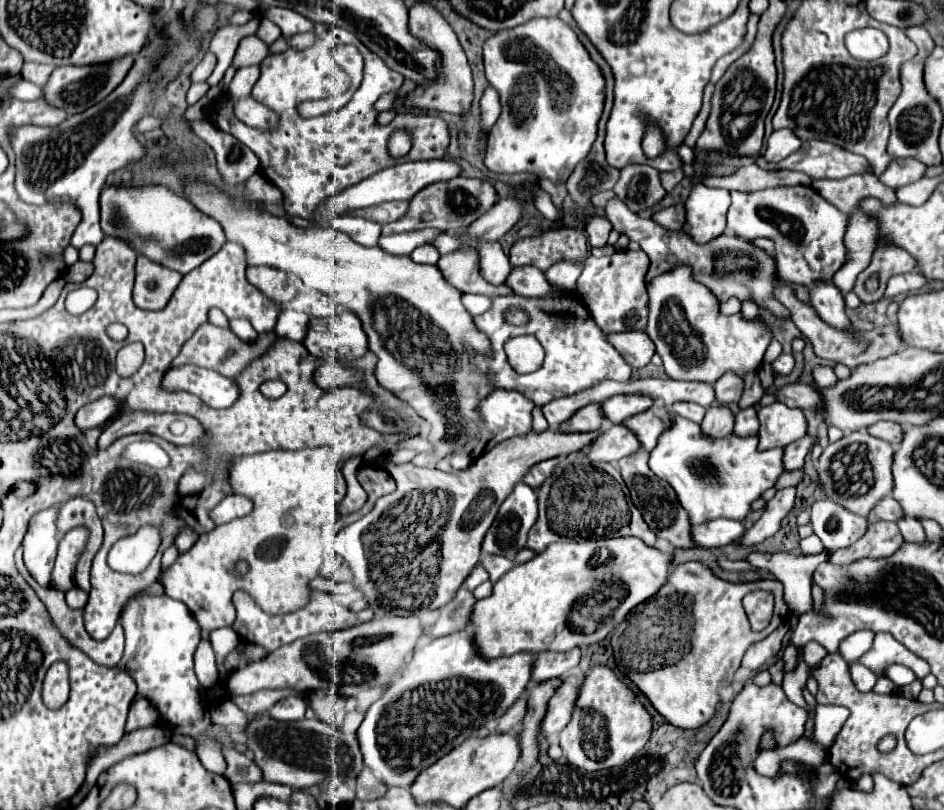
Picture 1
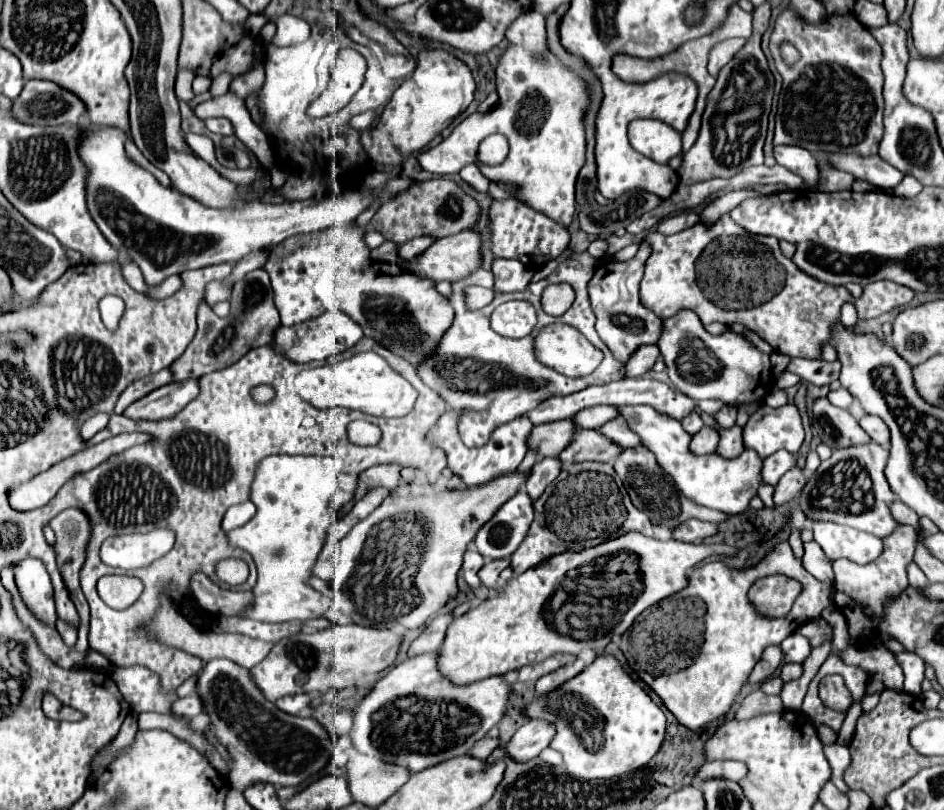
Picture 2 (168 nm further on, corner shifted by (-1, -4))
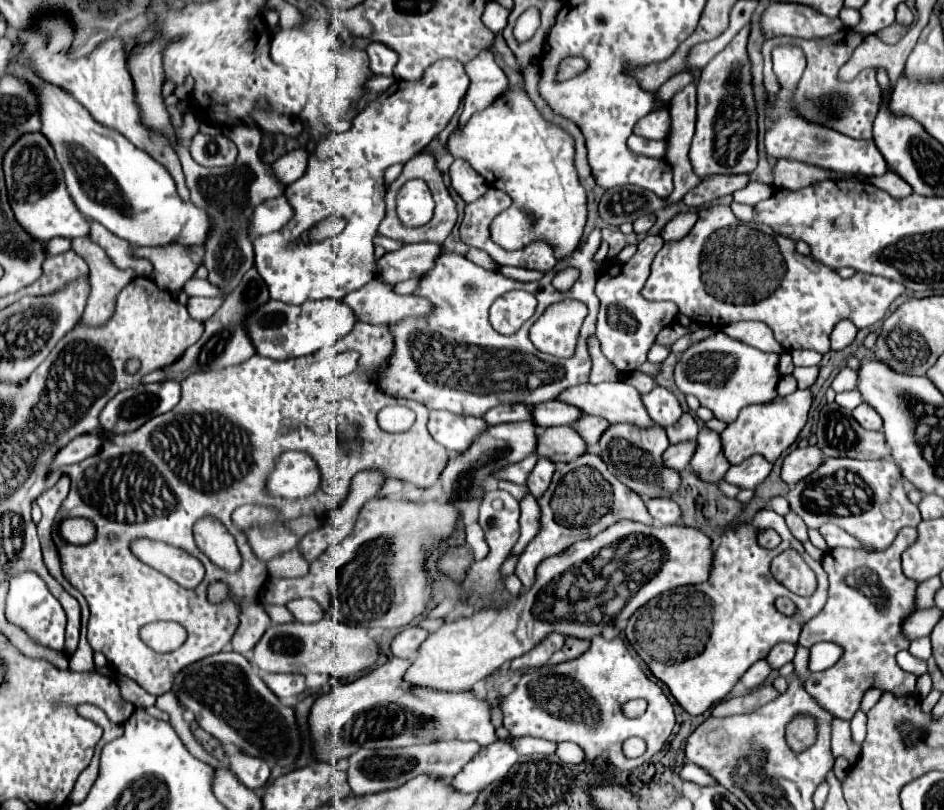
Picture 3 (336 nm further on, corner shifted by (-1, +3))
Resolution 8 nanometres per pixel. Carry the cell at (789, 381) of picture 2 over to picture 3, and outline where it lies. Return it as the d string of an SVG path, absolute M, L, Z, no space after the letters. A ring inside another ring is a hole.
M813 366L813 368L795 368L793 370L793 376L795 376L799 388L809 388L815 382L817 372L819 372L817 366Z

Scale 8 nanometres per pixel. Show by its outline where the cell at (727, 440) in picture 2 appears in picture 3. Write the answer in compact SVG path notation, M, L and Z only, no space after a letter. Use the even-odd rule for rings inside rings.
M701 428L697 442L699 442L699 446L691 460L691 468L695 472L699 472L703 480L717 482L731 466L723 454L721 434L715 430L709 430L709 428Z

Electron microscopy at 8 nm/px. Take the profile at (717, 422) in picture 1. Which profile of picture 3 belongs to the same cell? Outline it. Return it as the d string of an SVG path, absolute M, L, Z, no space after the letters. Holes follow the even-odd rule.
M685 440L685 442L669 446L667 452L663 454L663 458L667 460L669 468L675 468L681 472L683 468L689 466L691 458L695 456L695 450L697 450L697 440Z

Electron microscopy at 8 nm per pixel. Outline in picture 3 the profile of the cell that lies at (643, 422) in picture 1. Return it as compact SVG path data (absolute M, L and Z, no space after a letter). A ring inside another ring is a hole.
M583 414L581 420L579 420L579 424L575 428L579 428L579 432L587 440L587 444L593 446L593 444L599 442L599 438L603 436L603 432L609 426L611 424L607 420L603 420L603 418L599 418L599 416L587 416L587 414Z

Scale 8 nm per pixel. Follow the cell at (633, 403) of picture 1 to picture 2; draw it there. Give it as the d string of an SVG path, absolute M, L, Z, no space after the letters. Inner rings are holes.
M603 405L603 407L587 407L587 411L579 411L579 415L575 415L573 423L579 429L599 429L603 423L611 421L613 417L617 417L617 409L611 405Z

